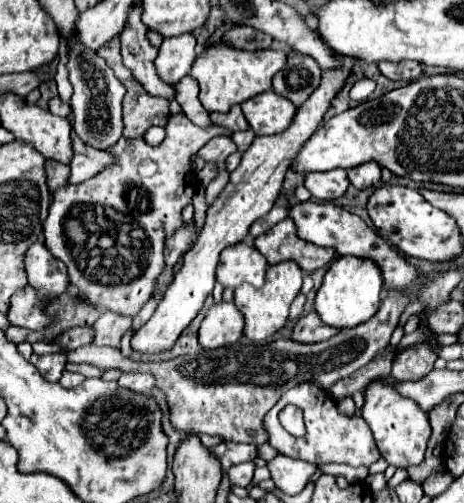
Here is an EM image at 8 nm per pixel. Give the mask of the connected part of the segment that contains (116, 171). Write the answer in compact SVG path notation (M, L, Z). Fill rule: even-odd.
M184 113L172 115L166 125L166 139L160 145L152 147L142 137L122 137L106 149L114 157L114 165L92 179L78 185L68 183L52 193L50 213L44 221L46 247L66 265L70 283L94 305L136 317L150 299L154 281L164 269L166 225L174 225L174 229L182 225L182 209L194 197L196 177L190 171L190 157L216 135L230 135L230 131L216 125L202 129ZM86 209L110 209L110 215L102 223L92 221L84 227Z

